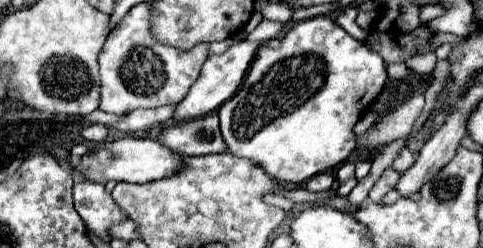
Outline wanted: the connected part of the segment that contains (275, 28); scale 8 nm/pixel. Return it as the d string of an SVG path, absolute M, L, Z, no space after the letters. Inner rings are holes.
M263 19L263 21L261 21L261 23L247 35L247 39L267 43L267 41L271 41L271 39L281 39L281 37L283 37L283 29L285 29L283 23Z

